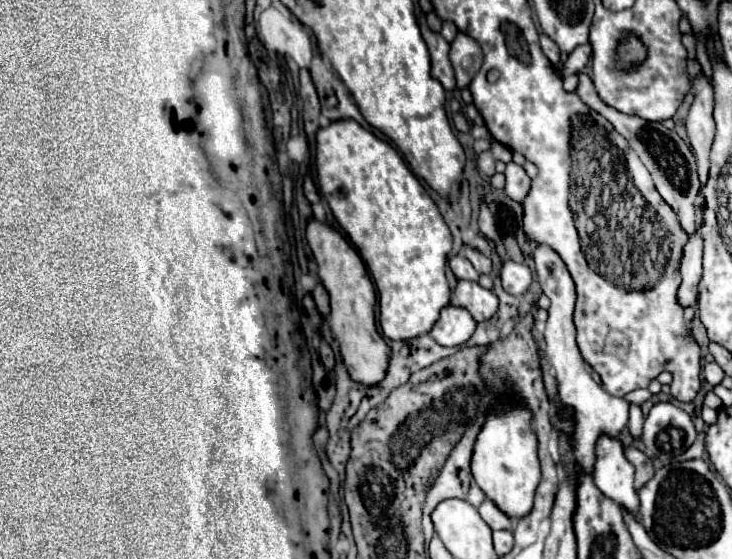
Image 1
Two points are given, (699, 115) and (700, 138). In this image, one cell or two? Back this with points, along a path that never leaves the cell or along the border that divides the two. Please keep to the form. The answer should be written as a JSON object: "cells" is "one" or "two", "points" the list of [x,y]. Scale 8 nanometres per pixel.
{"cells":"one","points":[[699,137]]}

